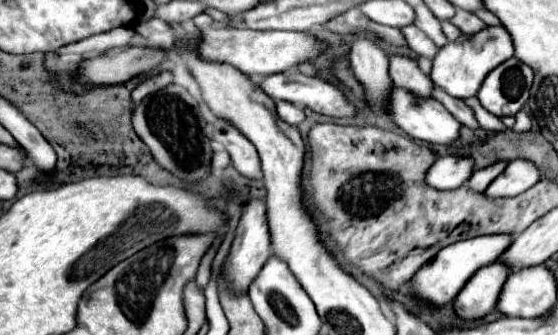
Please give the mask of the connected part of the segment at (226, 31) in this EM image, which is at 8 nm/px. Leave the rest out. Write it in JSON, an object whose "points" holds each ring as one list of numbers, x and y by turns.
{"points":[[204,28,200,42,200,56,212,62,226,62,244,74,278,74,288,68,296,68,304,62,312,62,330,48,328,42,316,38,310,32,278,32,278,30,250,30,250,28]]}

